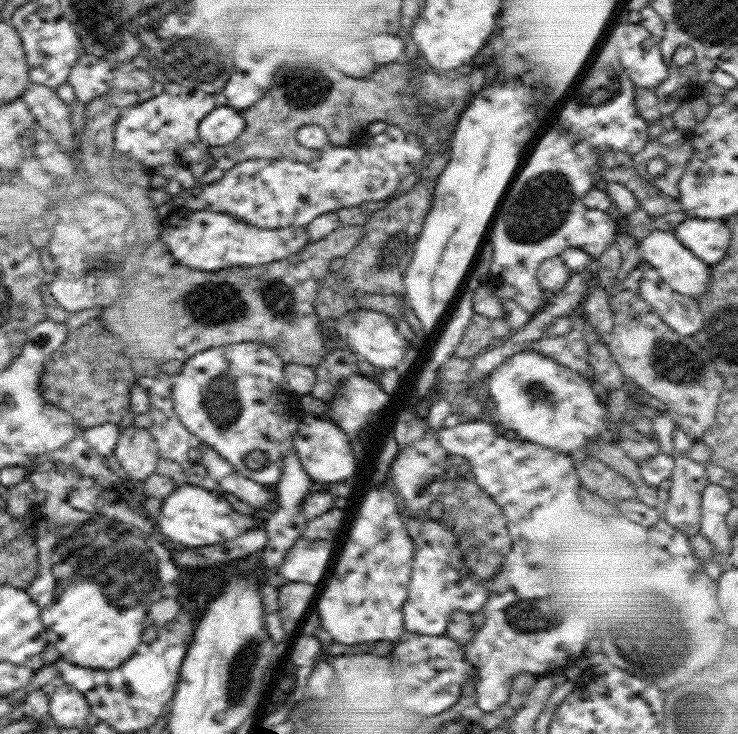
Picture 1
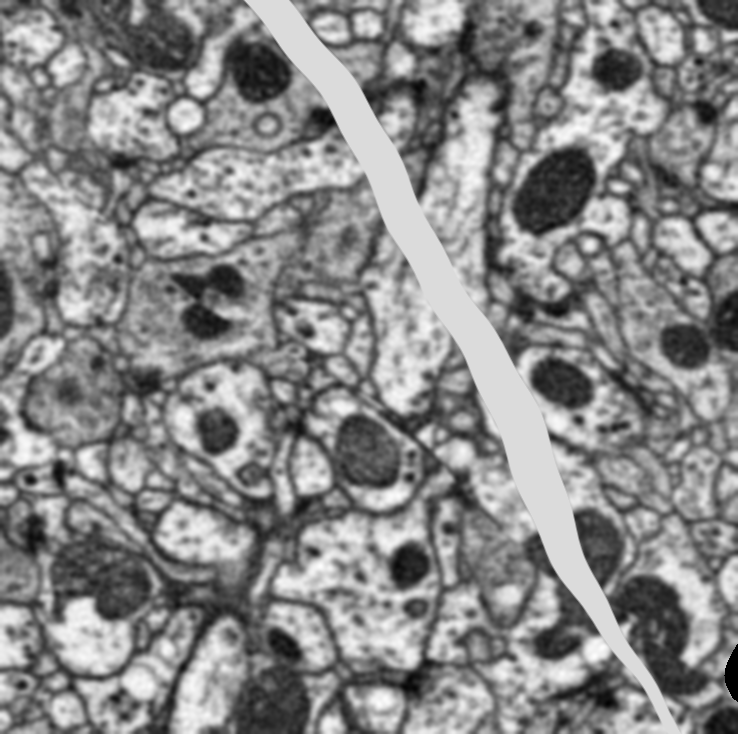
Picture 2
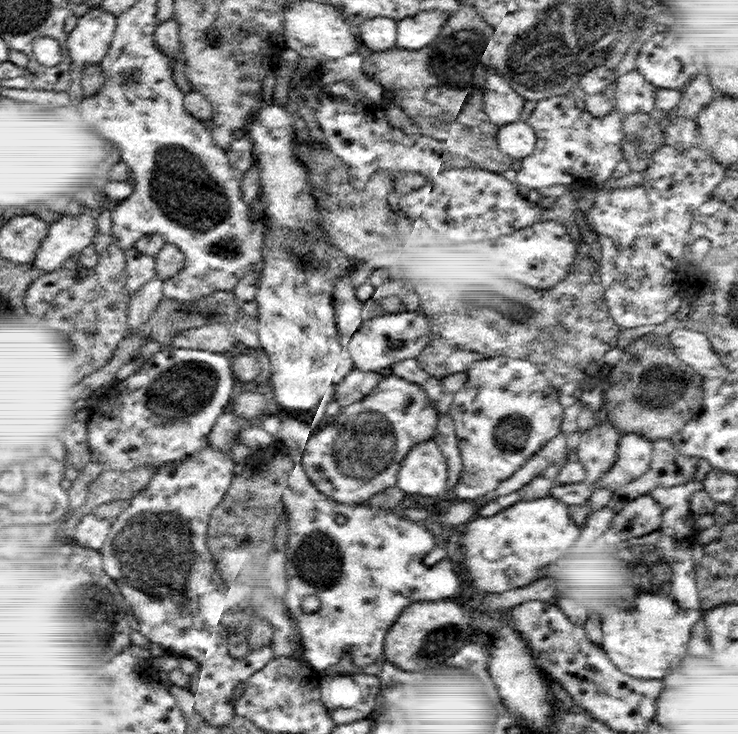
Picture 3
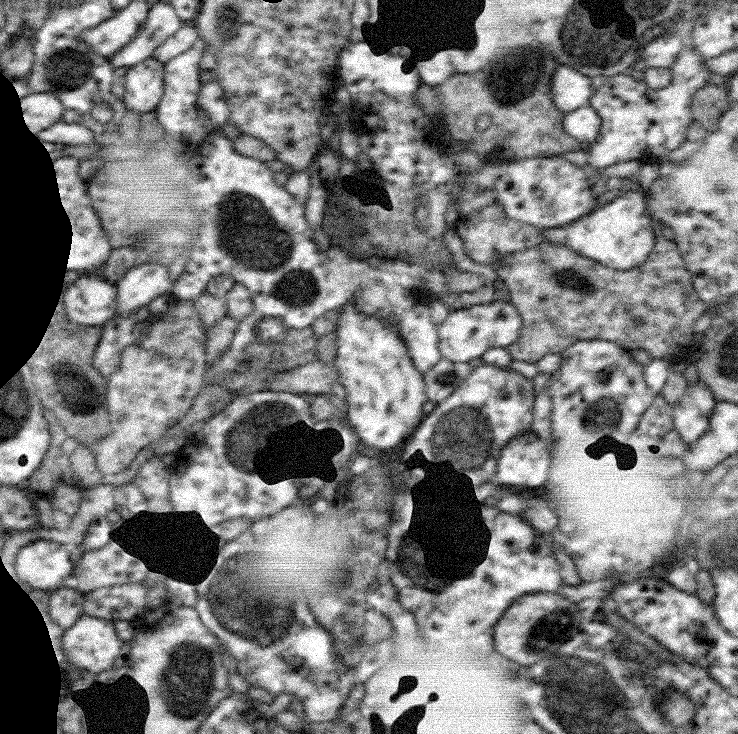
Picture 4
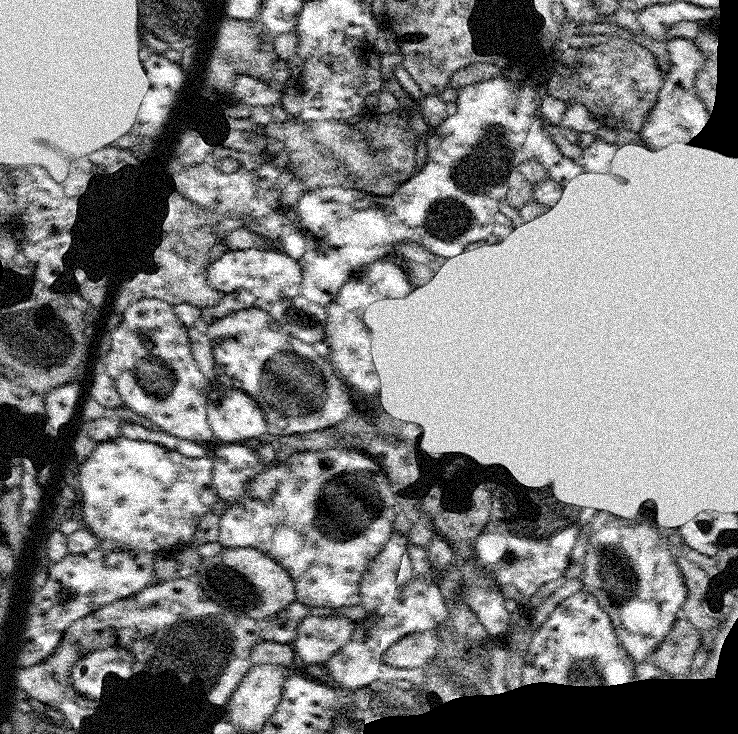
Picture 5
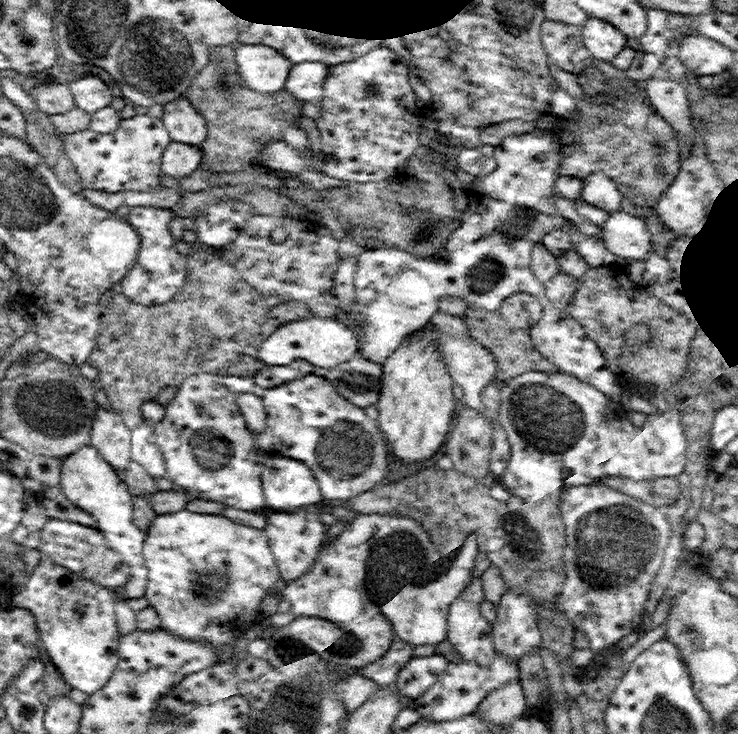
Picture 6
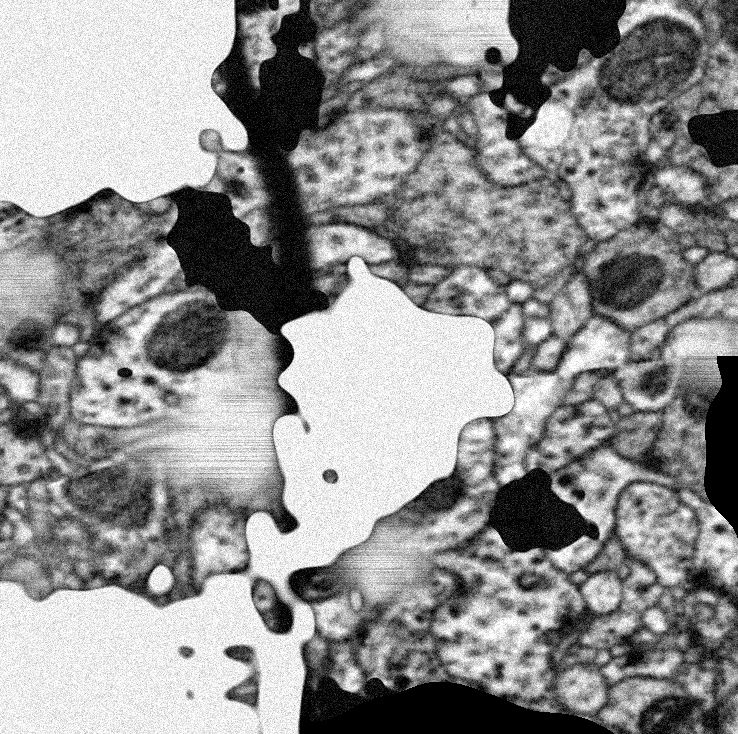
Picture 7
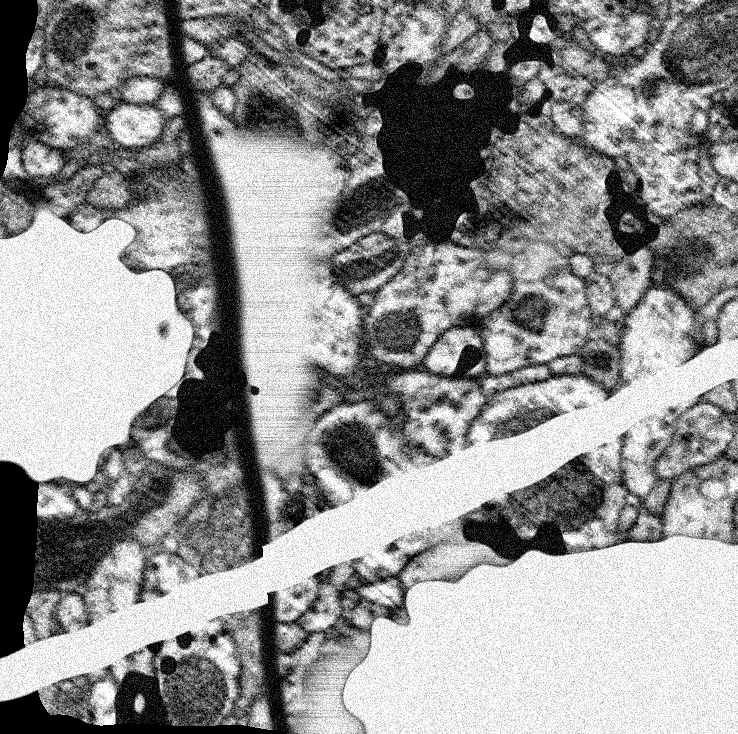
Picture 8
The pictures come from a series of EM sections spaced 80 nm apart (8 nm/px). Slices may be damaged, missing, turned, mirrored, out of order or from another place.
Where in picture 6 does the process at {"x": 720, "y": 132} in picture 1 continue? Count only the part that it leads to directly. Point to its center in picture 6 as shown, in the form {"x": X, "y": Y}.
{"x": 691, "y": 207}

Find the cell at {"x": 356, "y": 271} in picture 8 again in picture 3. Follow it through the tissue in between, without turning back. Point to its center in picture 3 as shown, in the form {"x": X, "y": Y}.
{"x": 353, "y": 387}

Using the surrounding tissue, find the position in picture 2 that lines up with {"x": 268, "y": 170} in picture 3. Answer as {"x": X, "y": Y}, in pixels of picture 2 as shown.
{"x": 474, "y": 166}

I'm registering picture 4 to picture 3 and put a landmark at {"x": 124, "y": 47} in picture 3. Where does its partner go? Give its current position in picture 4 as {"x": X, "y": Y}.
{"x": 175, "y": 97}

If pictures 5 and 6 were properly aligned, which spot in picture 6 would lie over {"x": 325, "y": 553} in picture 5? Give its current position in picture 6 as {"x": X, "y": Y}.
{"x": 413, "y": 592}

